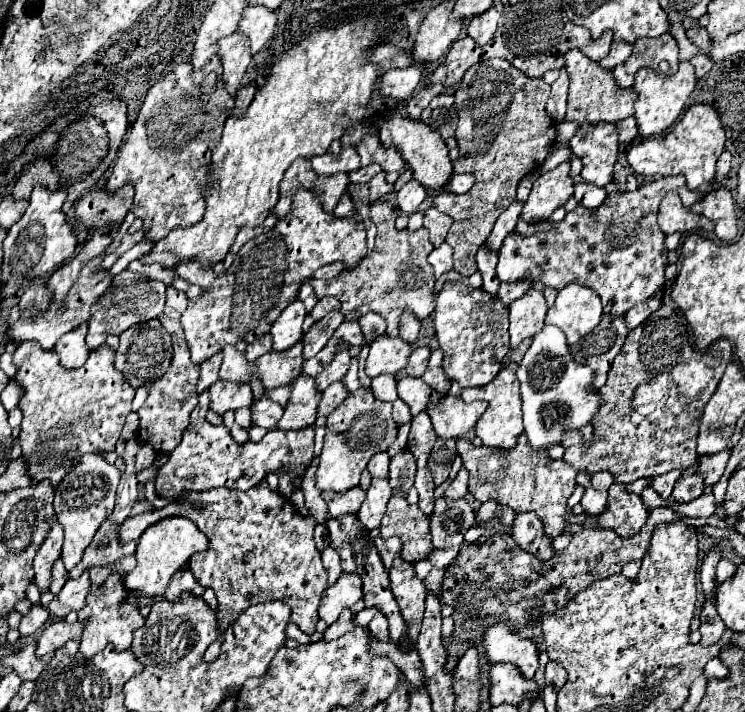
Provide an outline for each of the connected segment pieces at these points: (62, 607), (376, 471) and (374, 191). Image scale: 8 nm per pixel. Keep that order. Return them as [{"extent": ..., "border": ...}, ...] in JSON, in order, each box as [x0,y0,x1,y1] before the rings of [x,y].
[{"extent":[49,571,91,619],"border":[[[87,571],[79,579],[69,579],[61,593],[49,603],[49,611],[55,619],[65,619],[71,611],[79,611],[85,605],[85,597],[91,591]]]},{"extent":[369,451,389,477],"border":[[[383,451],[383,453],[377,453],[371,461],[369,461],[369,473],[373,475],[373,477],[387,477],[387,473],[389,473],[389,455]]]},{"extent":[369,171,393,201],"border":[[[381,171],[381,173],[377,173],[377,177],[373,177],[373,181],[369,183],[369,189],[371,189],[371,193],[369,193],[371,201],[377,201],[377,199],[381,199],[383,195],[391,193],[391,191],[393,191],[393,185],[385,181],[385,173]]]}]

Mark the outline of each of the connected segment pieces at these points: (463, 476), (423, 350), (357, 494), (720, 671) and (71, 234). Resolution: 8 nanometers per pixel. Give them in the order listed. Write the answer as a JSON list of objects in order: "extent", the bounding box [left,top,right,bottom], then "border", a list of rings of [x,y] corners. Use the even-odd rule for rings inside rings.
[{"extent":[445,469,467,499],"border":[[[459,469],[457,477],[451,481],[449,489],[445,491],[445,497],[447,499],[461,499],[461,497],[465,497],[465,493],[467,493],[467,473],[465,473],[465,469]]]},{"extent":[395,347,431,379],"border":[[[417,347],[413,349],[411,357],[409,357],[409,363],[405,369],[401,369],[395,379],[399,377],[405,377],[405,375],[411,375],[411,377],[421,377],[427,369],[427,363],[429,363],[429,357],[431,357],[431,349],[429,347]]]},{"extent":[323,487,365,517],"border":[[[353,487],[345,493],[329,493],[323,491],[323,499],[329,505],[329,515],[331,517],[341,517],[345,513],[357,513],[363,499],[365,499],[365,491],[361,487]]]},{"extent":[705,657,729,679],"border":[[[715,657],[715,659],[711,659],[711,661],[705,665],[705,675],[707,675],[709,679],[725,679],[725,677],[729,675],[729,671],[727,671],[727,667],[721,663],[721,659]]]},{"extent":[1,185,77,297],"border":[[[37,185],[31,193],[31,203],[25,215],[9,229],[7,239],[3,243],[3,275],[1,275],[1,297],[13,297],[19,289],[35,281],[37,277],[45,277],[53,269],[57,269],[65,259],[71,259],[77,247],[77,237],[73,227],[67,223],[65,213],[61,211],[63,201],[67,197],[65,189],[49,191],[43,185]]]}]

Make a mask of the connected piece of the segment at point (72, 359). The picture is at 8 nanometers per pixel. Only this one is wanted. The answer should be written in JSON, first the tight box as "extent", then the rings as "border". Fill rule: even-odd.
{"extent":[54,323,89,369],"border":[[[87,323],[65,333],[57,341],[54,350],[61,357],[61,365],[65,369],[78,369],[87,361],[89,347],[85,343],[85,333],[87,333]]]}

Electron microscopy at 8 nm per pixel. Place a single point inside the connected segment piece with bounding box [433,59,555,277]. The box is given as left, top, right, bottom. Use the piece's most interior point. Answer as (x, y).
(504, 132)

